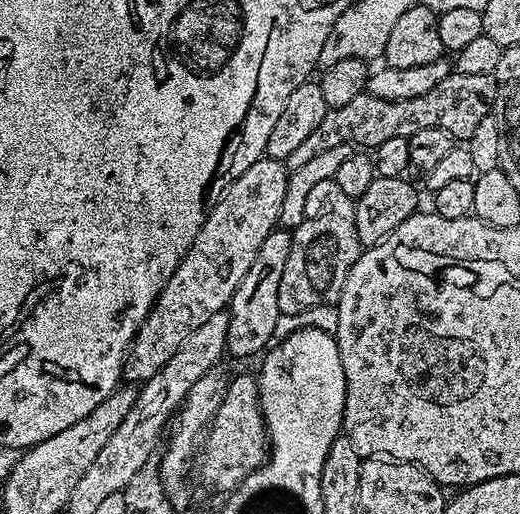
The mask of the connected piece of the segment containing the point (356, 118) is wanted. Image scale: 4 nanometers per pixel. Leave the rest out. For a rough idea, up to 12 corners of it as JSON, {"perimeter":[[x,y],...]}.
{"perimeter":[[454,70],[428,94],[361,92],[327,108],[285,166],[335,146],[373,150],[428,126],[455,141],[491,115],[488,74]]}

